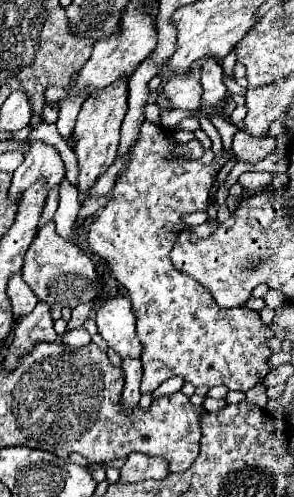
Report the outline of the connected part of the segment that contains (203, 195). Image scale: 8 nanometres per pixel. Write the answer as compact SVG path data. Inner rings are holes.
M147 120L143 122L143 126L141 126L141 138L139 138L139 142L137 142L135 148L133 148L133 156L131 156L131 160L129 160L129 166L127 166L125 174L119 176L115 188L111 190L111 194L115 196L115 200L111 200L111 202L103 208L103 212L99 212L99 214L93 218L93 222L91 222L91 226L89 226L89 248L91 248L93 254L97 254L97 256L103 260L103 264L111 270L111 276L113 276L121 286L125 286L125 288L129 290L129 300L131 300L131 304L133 304L133 314L135 314L135 320L137 320L137 336L139 336L139 340L141 340L141 344L143 344L143 354L141 354L141 360L143 360L143 382L141 382L141 392L153 392L155 388L159 388L159 386L161 386L167 378L171 378L171 376L181 376L181 378L185 378L185 382L191 382L193 386L201 386L201 384L207 384L207 386L227 386L229 390L247 392L247 390L251 390L255 384L259 384L259 382L267 376L267 372L269 372L269 356L273 354L273 350L269 350L269 348L265 346L265 340L267 340L267 338L273 338L273 336L277 334L275 328L273 328L273 326L267 326L267 328L265 328L265 324L261 322L261 316L259 316L259 314L253 314L253 310L249 310L249 308L243 308L243 306L241 306L241 308L231 308L231 310L219 308L219 304L213 300L213 296L209 294L209 290L207 290L203 284L199 284L195 278L185 276L185 274L181 274L179 270L175 270L173 264L171 264L171 258L169 258L169 252L171 252L171 248L173 248L173 242L177 240L177 234L185 228L185 224L181 222L181 216L183 216L183 214L189 214L189 212L197 212L197 210L207 210L207 208L209 208L209 202L207 202L207 198L209 198L209 188L213 186L215 176L219 174L219 170L221 170L231 158L235 158L235 160L239 160L239 158L237 158L231 150L225 150L225 148L223 148L221 158L219 158L219 160L215 158L213 164L205 166L205 164L199 164L197 160L173 158L173 156L171 156L173 148L175 148L175 144L171 142L171 136L169 136L169 134L165 134L159 126L155 126L155 124L147 122Z

